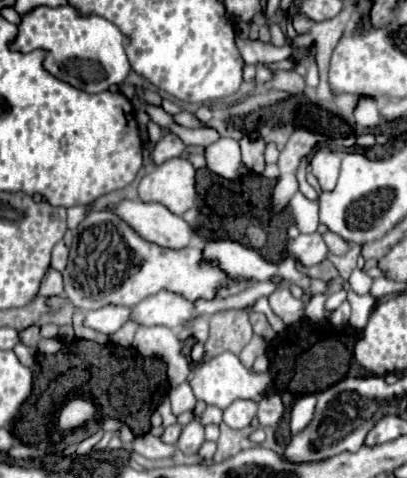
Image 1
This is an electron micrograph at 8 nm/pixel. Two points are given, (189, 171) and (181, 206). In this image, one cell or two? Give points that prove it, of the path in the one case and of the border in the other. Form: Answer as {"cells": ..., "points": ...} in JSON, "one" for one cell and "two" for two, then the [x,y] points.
{"cells":"one","points":[[178,189]]}

